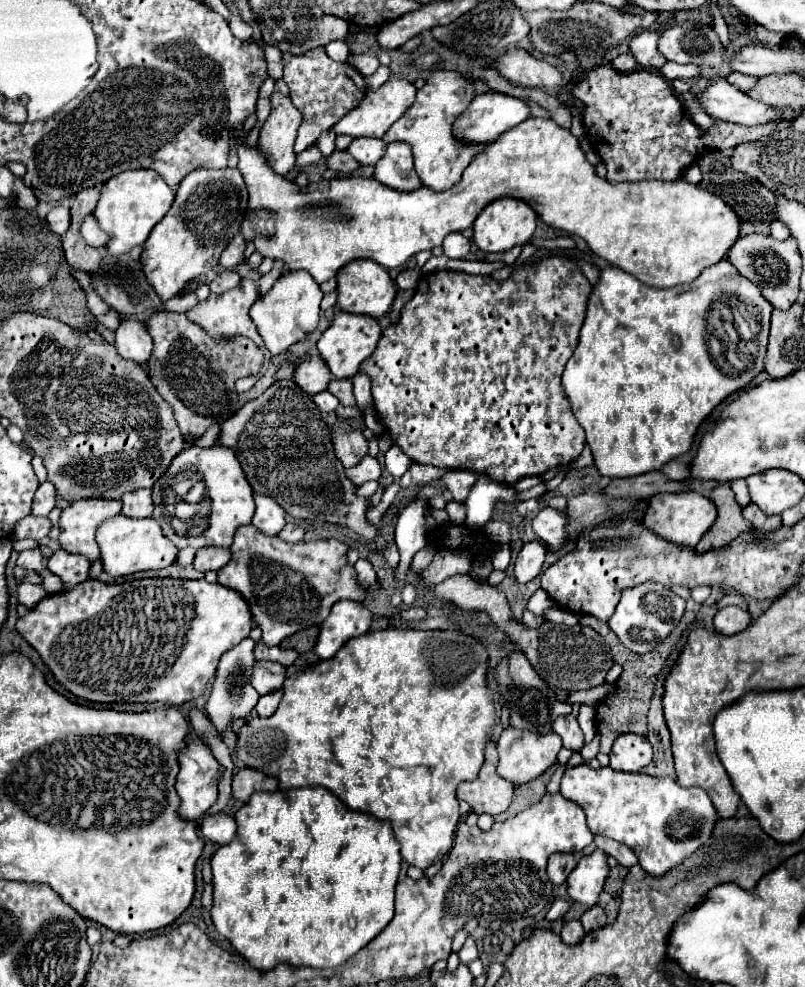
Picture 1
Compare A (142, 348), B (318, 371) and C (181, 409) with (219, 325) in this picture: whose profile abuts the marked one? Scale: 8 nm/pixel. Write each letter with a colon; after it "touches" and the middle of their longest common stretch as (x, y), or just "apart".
A: apart
B: apart
C: touches (222, 336)

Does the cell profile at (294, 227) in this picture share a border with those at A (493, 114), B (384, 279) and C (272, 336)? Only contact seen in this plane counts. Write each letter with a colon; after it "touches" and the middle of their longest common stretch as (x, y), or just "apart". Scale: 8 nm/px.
A: touches (509, 129)
B: touches (361, 258)
C: touches (307, 272)

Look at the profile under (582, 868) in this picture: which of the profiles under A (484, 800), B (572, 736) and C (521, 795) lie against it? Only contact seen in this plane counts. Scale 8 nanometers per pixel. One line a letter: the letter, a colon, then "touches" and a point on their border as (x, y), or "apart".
A: apart
B: apart
C: apart

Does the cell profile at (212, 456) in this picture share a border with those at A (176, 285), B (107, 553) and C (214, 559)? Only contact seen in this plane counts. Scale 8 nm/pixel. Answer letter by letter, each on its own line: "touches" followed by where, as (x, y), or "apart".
A: apart
B: touches (169, 539)
C: touches (213, 546)

